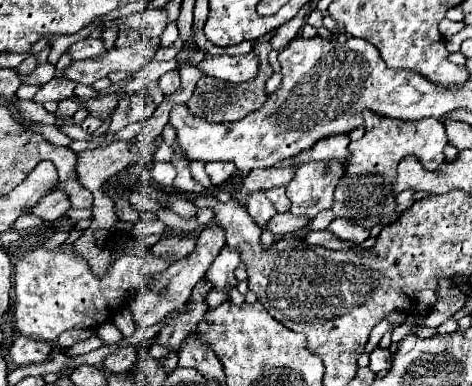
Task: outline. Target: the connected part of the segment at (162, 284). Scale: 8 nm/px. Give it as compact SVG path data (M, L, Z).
M211 225L211 227L205 227L199 237L197 237L197 245L195 245L195 251L189 253L187 257L183 257L181 261L175 261L167 267L167 271L163 271L161 275L155 275L143 289L149 289L149 291L139 291L137 297L133 299L133 317L135 317L135 323L137 327L151 327L151 325L157 325L161 323L169 313L173 311L179 311L183 309L183 305L189 301L191 297L191 291L195 287L197 281L203 279L203 275L207 273L207 269L211 267L213 259L219 255L221 247L225 245L225 231L217 225Z

